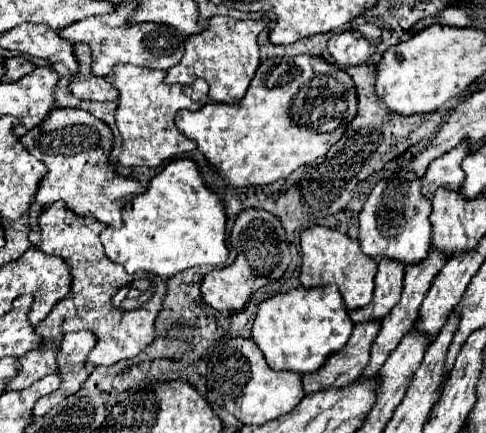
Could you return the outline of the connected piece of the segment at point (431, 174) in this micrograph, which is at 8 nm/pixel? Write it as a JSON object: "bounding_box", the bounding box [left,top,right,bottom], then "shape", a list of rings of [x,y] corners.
{"bounding_box":[421,143,469,199],"shape":[[[461,143],[459,147],[453,147],[447,155],[441,155],[439,159],[435,159],[421,179],[423,181],[421,193],[427,199],[433,199],[433,195],[439,187],[445,187],[447,191],[457,191],[465,179],[461,161],[465,159],[467,153],[469,153],[469,147],[465,143]]]}

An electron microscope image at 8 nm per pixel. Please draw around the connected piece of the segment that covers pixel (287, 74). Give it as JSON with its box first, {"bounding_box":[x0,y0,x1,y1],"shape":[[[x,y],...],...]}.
{"bounding_box":[175,55,357,187],"shape":[[[295,55],[281,59],[265,59],[249,89],[247,95],[235,103],[217,103],[209,101],[199,111],[179,111],[175,123],[181,133],[197,141],[199,151],[209,159],[209,163],[221,173],[227,185],[247,187],[247,185],[269,185],[277,179],[289,177],[297,167],[323,157],[331,145],[339,141],[347,123],[357,115],[357,91],[353,79],[345,69],[325,61],[323,57],[313,55]]]}

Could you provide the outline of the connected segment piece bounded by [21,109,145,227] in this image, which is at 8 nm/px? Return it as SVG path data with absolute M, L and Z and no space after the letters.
M55 109L39 127L21 137L25 147L51 147L51 171L37 191L37 203L51 205L65 201L79 215L91 215L109 227L121 227L121 209L145 187L125 175L119 175L109 165L113 133L107 123L83 109Z

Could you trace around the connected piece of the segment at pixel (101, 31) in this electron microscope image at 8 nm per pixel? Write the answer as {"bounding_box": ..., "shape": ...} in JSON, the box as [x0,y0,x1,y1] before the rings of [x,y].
{"bounding_box":[61,3,185,77],"shape":[[[135,3],[117,5],[115,15],[95,15],[61,29],[63,39],[71,43],[87,43],[93,51],[93,73],[99,77],[113,75],[113,67],[119,63],[143,65],[151,69],[171,69],[181,61],[185,53],[185,35],[171,25],[163,23],[131,23],[129,15],[137,9]]]}

